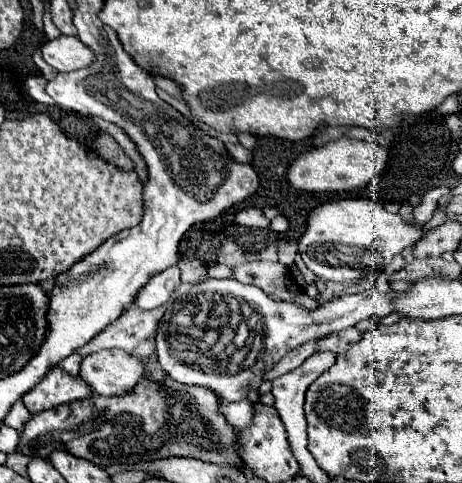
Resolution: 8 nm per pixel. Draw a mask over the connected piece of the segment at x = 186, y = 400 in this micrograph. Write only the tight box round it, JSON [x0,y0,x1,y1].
[17,376,243,466]

